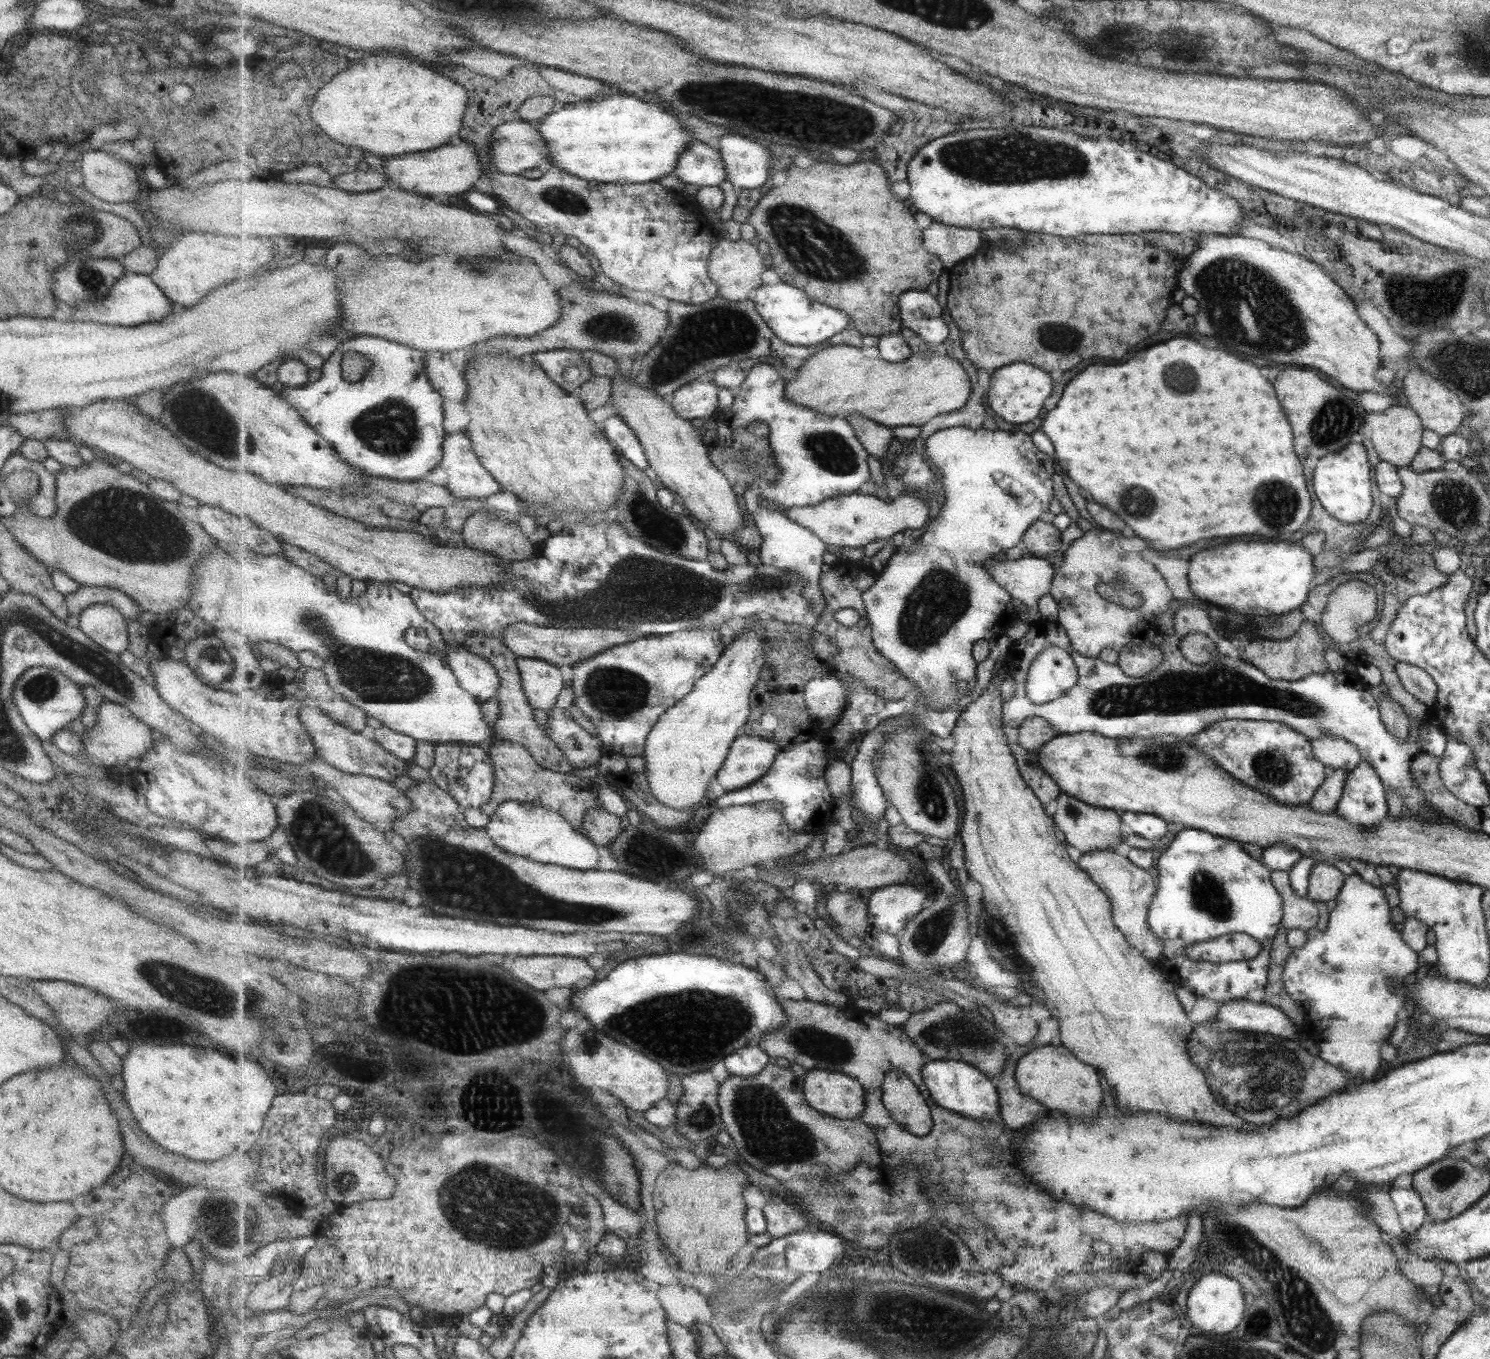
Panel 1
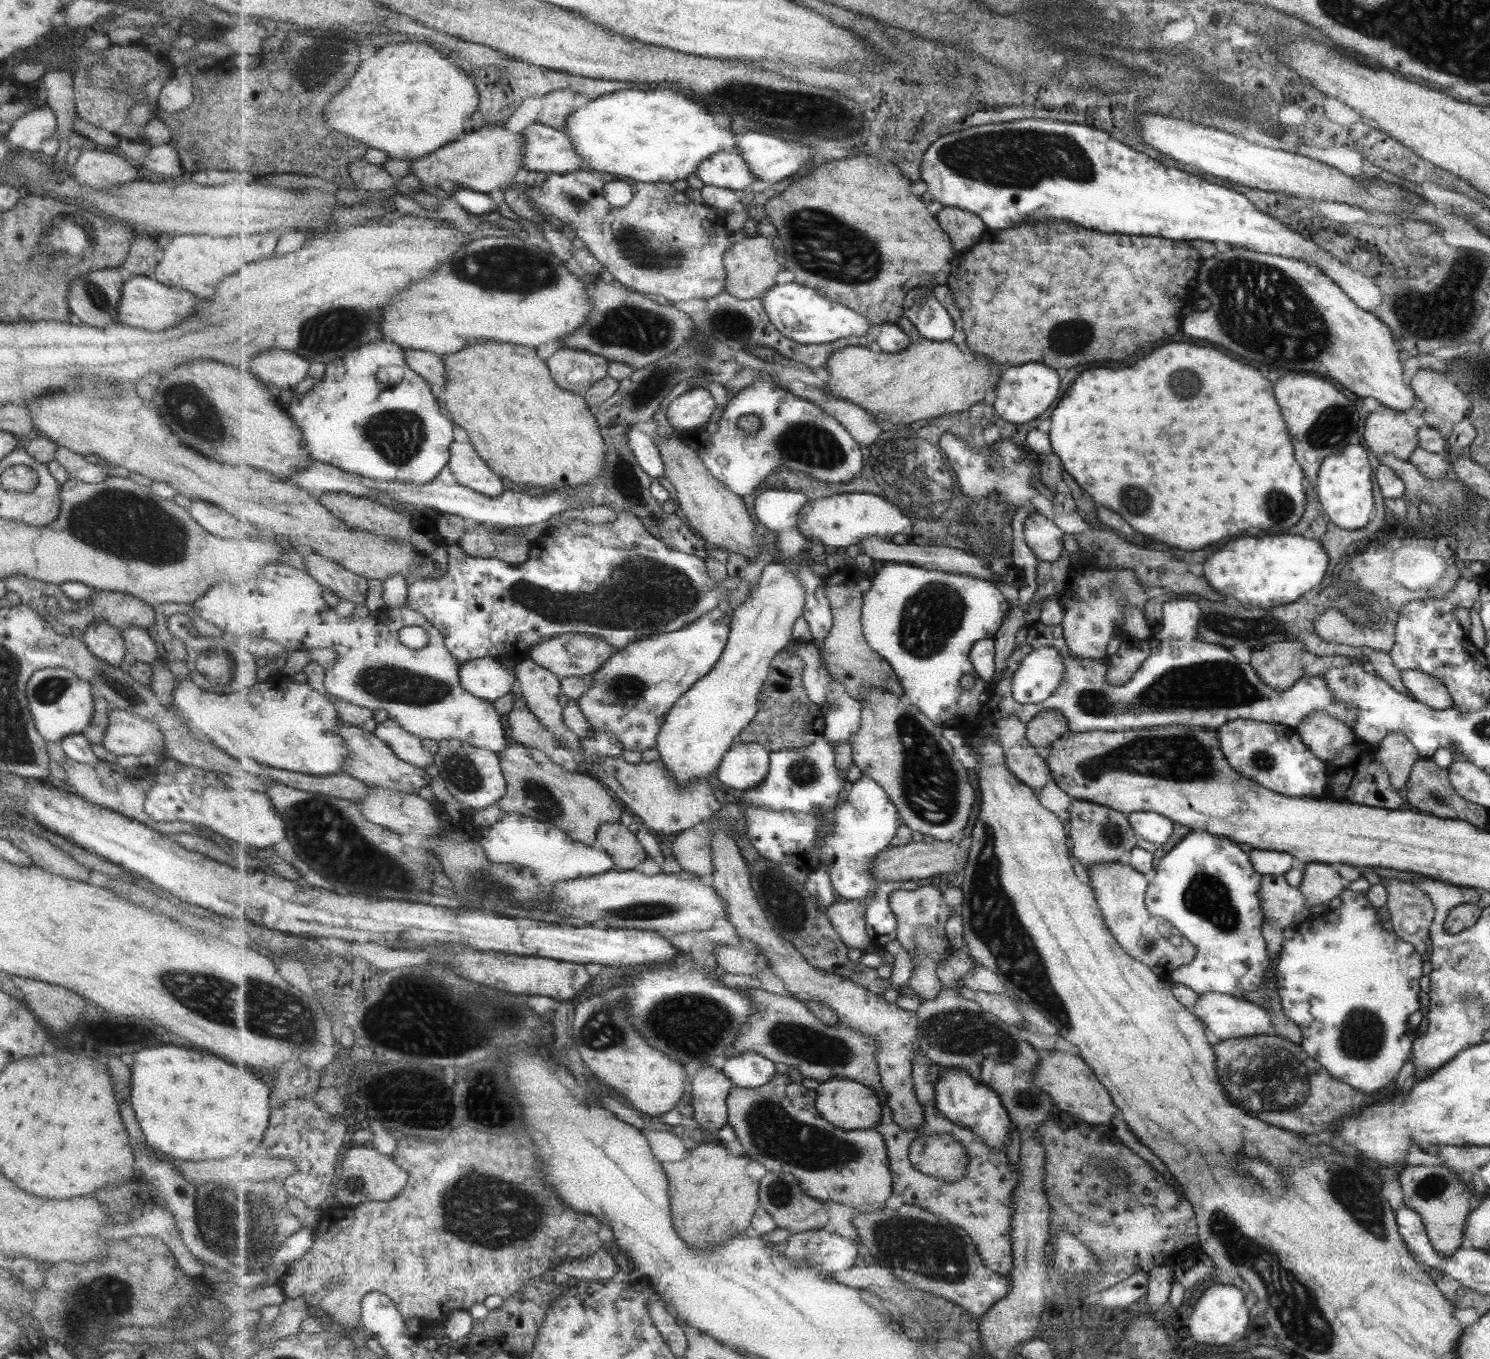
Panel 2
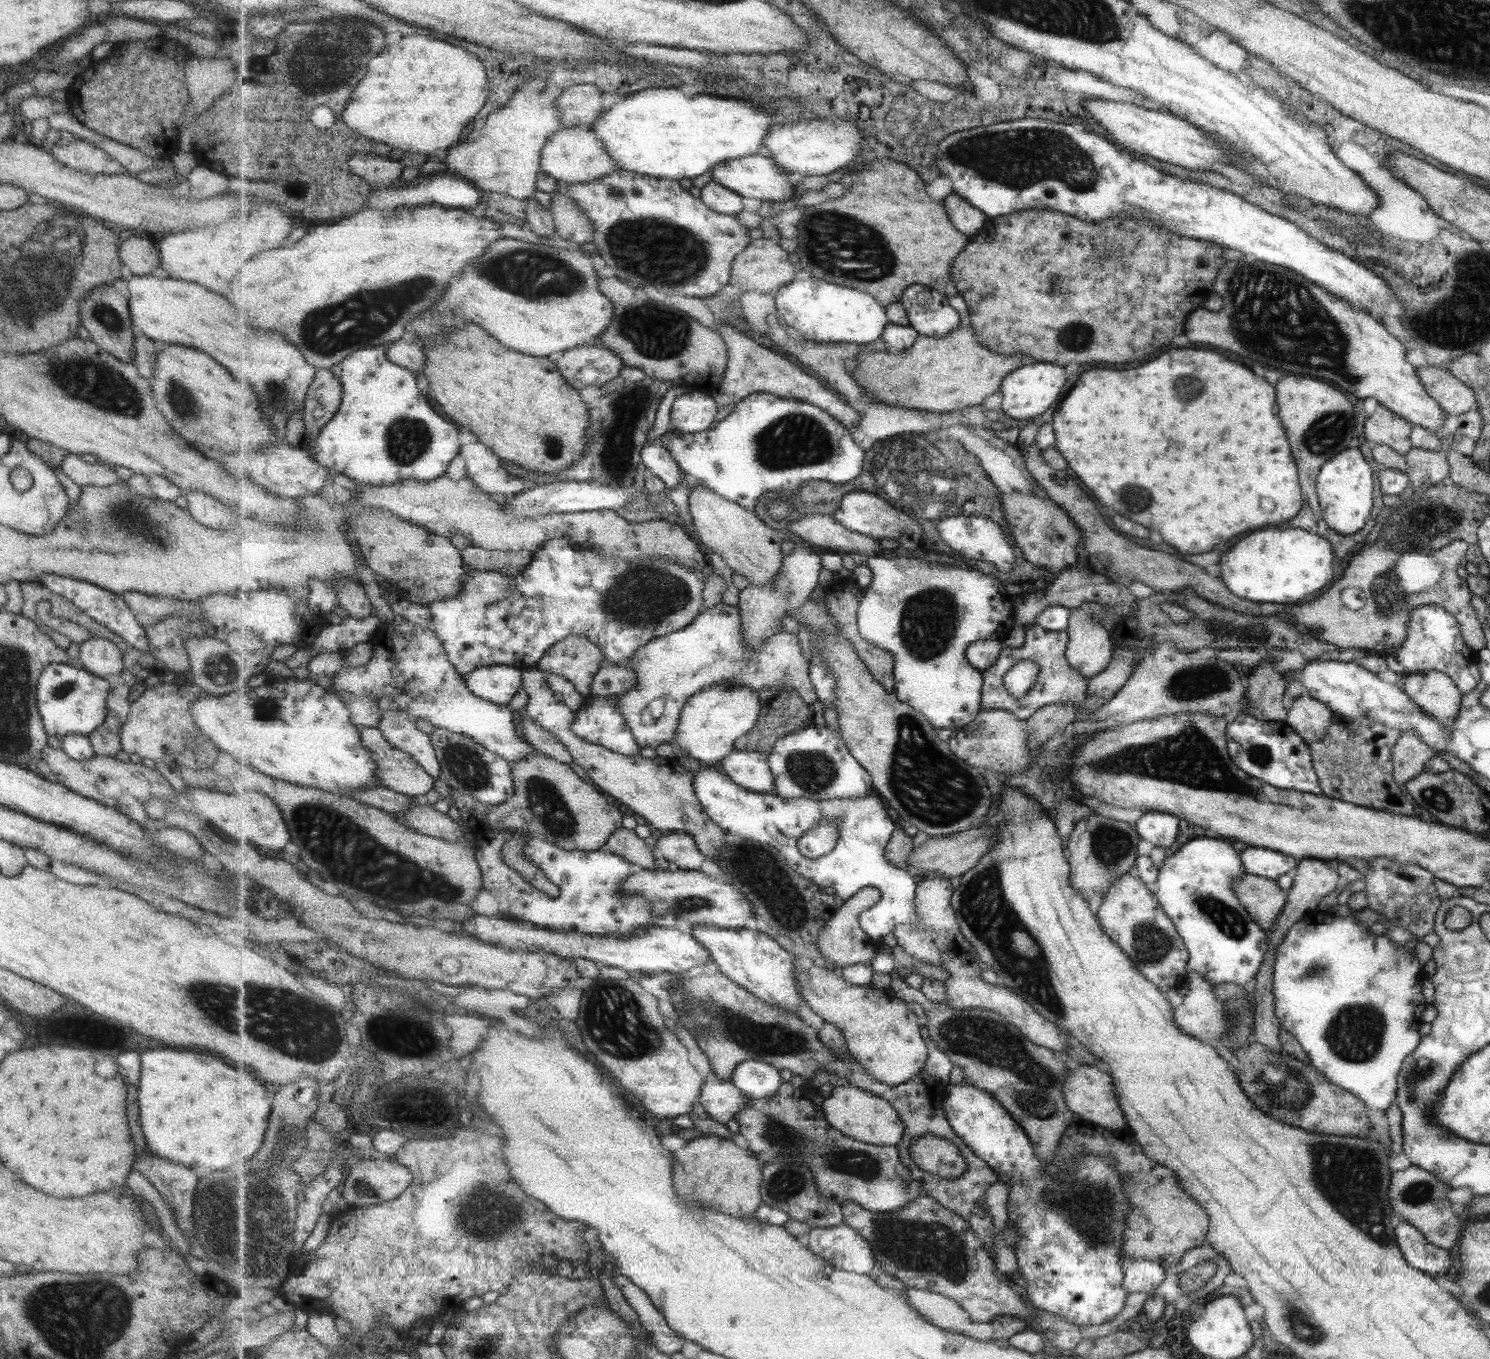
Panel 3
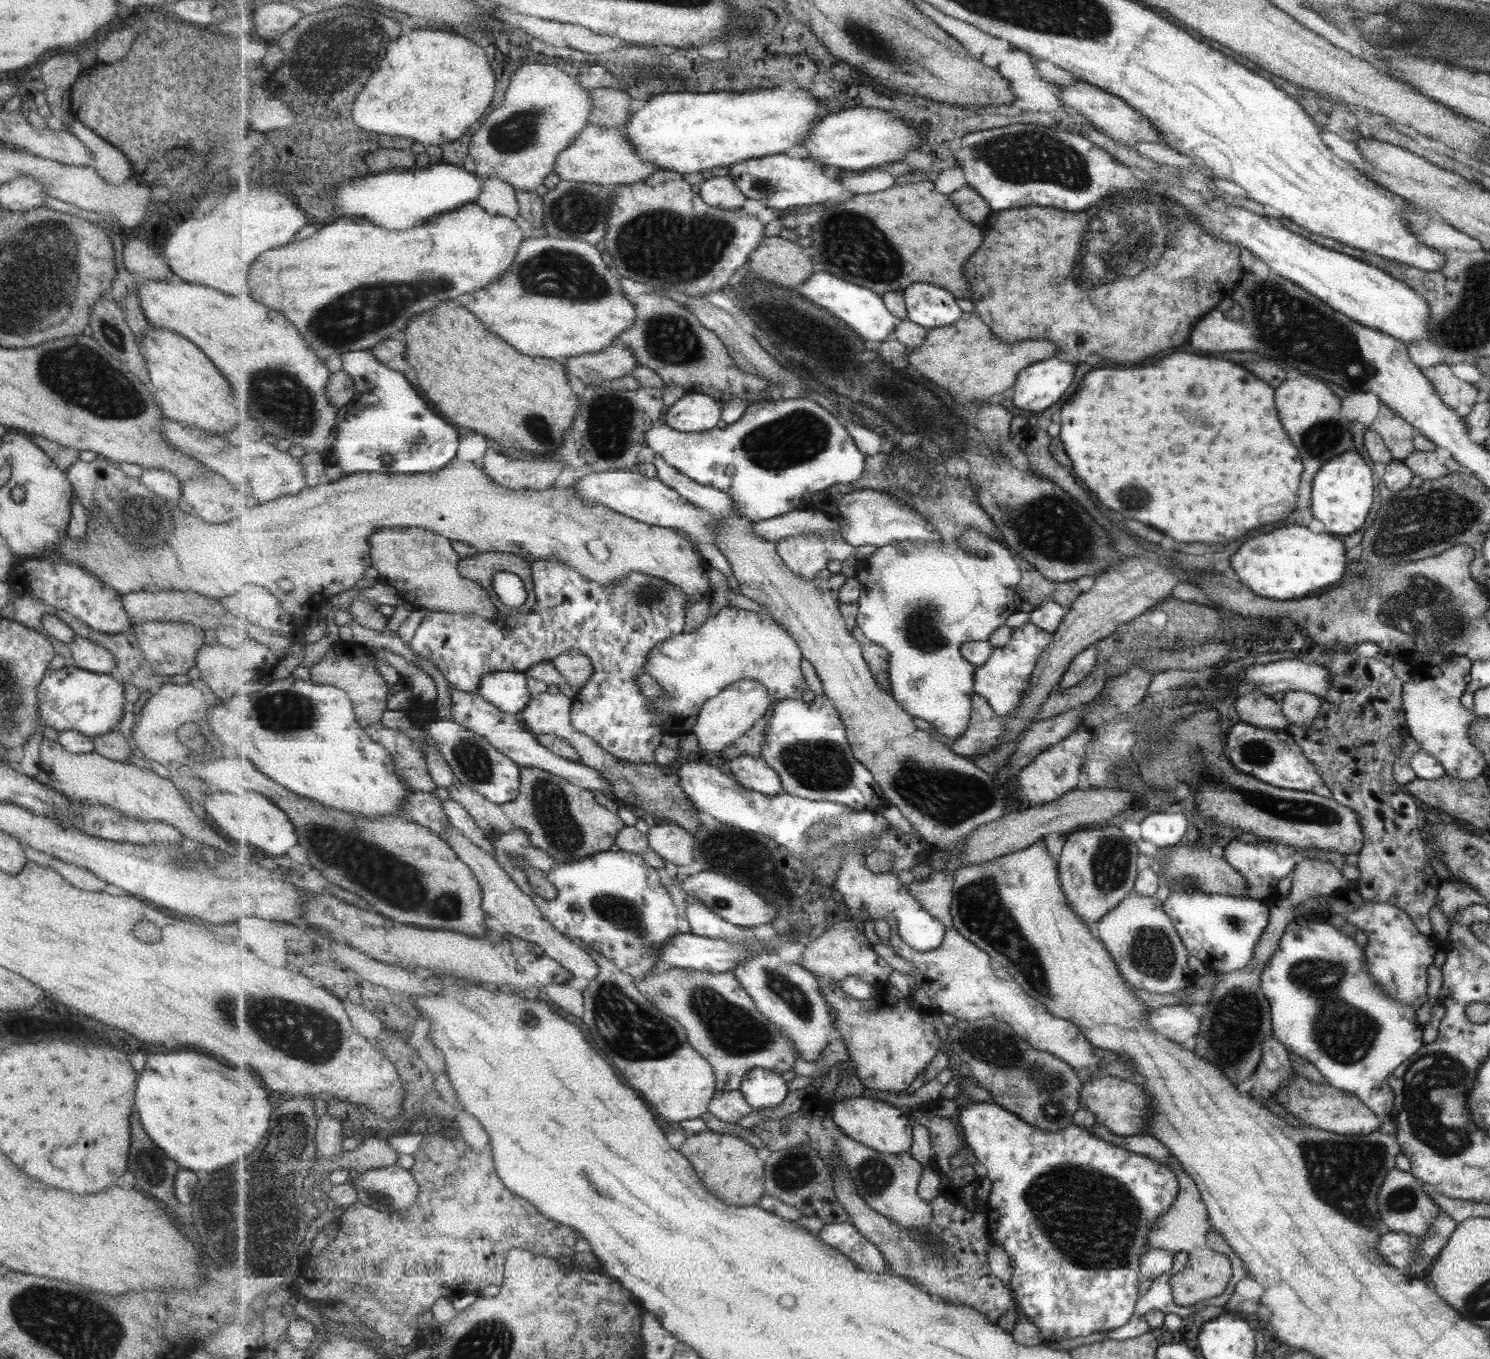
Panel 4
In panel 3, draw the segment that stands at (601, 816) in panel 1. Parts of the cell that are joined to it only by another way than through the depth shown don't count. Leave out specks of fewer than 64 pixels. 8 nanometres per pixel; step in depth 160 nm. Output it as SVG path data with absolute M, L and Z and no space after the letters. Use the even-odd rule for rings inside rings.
M621 827L609 837L606 850L629 860L637 869L657 869L656 850L651 849L644 838L639 838L634 829Z

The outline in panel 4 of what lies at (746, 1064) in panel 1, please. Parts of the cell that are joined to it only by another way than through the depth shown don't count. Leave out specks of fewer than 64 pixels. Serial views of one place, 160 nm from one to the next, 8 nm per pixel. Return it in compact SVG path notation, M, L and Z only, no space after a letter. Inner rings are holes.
M766 1068L749 1071L739 1089L744 1092L745 1098L754 1109L777 1106L791 1092L783 1076Z

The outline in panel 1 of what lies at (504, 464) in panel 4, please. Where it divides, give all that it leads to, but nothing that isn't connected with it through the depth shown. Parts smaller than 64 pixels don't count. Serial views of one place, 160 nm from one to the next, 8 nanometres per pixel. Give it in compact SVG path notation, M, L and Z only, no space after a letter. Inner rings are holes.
M464 431L448 433L440 468L446 471L446 487L456 498L485 499L504 492L501 484L477 457L473 442Z

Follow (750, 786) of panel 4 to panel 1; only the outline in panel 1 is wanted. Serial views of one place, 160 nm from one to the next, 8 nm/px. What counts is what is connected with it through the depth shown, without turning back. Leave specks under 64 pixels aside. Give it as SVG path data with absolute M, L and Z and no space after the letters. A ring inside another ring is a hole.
M741 734L736 738L736 742L732 744L728 759L716 776L715 784L723 784L725 790L739 790L739 788L748 787L761 780L771 770L773 764L776 763L776 755L781 751L780 745L762 736Z

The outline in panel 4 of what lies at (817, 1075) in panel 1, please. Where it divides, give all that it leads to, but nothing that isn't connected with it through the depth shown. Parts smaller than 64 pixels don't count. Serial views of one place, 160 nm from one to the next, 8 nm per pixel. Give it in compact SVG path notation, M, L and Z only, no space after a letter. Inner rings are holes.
M869 1096L855 1097L834 1100L831 1106L833 1111L833 1120L839 1125L839 1128L869 1148L874 1148L879 1152L887 1154L898 1154L911 1150L913 1146L913 1126L910 1116L905 1112L905 1108L899 1109L885 1101L877 1101Z

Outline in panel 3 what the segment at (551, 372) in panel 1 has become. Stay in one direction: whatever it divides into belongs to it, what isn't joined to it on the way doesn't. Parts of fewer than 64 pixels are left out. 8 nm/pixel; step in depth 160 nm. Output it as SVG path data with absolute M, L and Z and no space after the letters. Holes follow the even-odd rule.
M600 344L576 346L556 357L561 375L579 391L587 386L603 387L621 377L626 365L617 353Z

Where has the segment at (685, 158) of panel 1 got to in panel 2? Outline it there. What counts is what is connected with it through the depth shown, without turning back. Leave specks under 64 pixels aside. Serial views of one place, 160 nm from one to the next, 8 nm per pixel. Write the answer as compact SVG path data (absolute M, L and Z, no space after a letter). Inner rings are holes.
M738 150L716 152L700 164L695 172L705 186L743 191L747 186L759 181L752 173L748 161L742 158Z

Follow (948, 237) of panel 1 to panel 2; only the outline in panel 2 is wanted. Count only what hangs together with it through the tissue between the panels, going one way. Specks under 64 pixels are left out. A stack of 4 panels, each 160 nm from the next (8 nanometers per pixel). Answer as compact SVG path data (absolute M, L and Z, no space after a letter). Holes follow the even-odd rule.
M943 207L940 212L941 226L951 236L952 248L955 248L956 254L970 249L982 241L988 227L979 215L967 212L962 208Z

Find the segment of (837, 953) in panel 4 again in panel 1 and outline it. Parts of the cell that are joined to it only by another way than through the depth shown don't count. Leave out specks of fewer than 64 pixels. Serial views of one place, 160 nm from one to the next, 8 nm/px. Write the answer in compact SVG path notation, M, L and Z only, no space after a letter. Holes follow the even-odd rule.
M839 889L828 895L826 902L831 919L843 932L862 938L870 930L868 903L864 898L853 898L849 891Z

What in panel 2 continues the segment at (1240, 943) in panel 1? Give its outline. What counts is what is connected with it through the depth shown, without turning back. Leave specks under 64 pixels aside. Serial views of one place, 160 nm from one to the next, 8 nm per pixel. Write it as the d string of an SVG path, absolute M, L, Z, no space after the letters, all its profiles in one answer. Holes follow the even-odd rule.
M1125 860L1115 864L1095 864L1087 869L1093 892L1097 892L1096 901L1103 913L1104 924L1117 944L1133 960L1148 965L1158 977L1167 978L1173 969L1188 965L1196 955L1195 947L1183 936L1171 937L1171 928L1163 926L1162 919L1153 917L1144 904L1144 895L1148 889L1149 876L1137 872L1128 866Z

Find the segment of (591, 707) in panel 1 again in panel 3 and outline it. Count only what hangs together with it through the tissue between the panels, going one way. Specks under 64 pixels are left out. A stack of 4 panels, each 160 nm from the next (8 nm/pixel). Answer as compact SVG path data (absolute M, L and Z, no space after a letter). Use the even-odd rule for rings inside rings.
M719 603L714 607L703 610L683 630L653 639L651 643L640 647L636 654L632 656L632 659L626 663L627 666L631 666L631 670L636 672L638 685L630 691L612 695L612 698L616 701L616 706L620 708L620 713L627 720L628 727L632 729L633 734L636 736L637 744L640 744L643 748L649 746L649 748L655 749L657 746L665 744L665 742L676 742L681 711L684 710L685 703L693 695L703 691L705 687L710 687L723 681L737 681L757 692L767 687L789 687L790 689L795 689L810 705L815 704L818 700L818 694L810 676L810 663L803 656L801 640L797 638L797 635L783 630L772 636L760 648L756 648L756 650L748 648L746 642L744 642L744 625L742 624L739 607ZM655 700L664 700L662 715L653 724L646 724L643 722L643 712Z

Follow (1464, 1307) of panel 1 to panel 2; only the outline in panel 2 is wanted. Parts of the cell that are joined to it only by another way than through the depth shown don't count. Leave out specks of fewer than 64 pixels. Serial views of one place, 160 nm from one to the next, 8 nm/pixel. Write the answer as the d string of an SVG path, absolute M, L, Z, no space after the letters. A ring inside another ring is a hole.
M1407 1164L1399 1173L1398 1179L1402 1188L1402 1202L1420 1214L1427 1238L1433 1250L1442 1258L1452 1256L1461 1244L1463 1220L1469 1212L1467 1183L1463 1184L1457 1174L1445 1165L1424 1166Z

